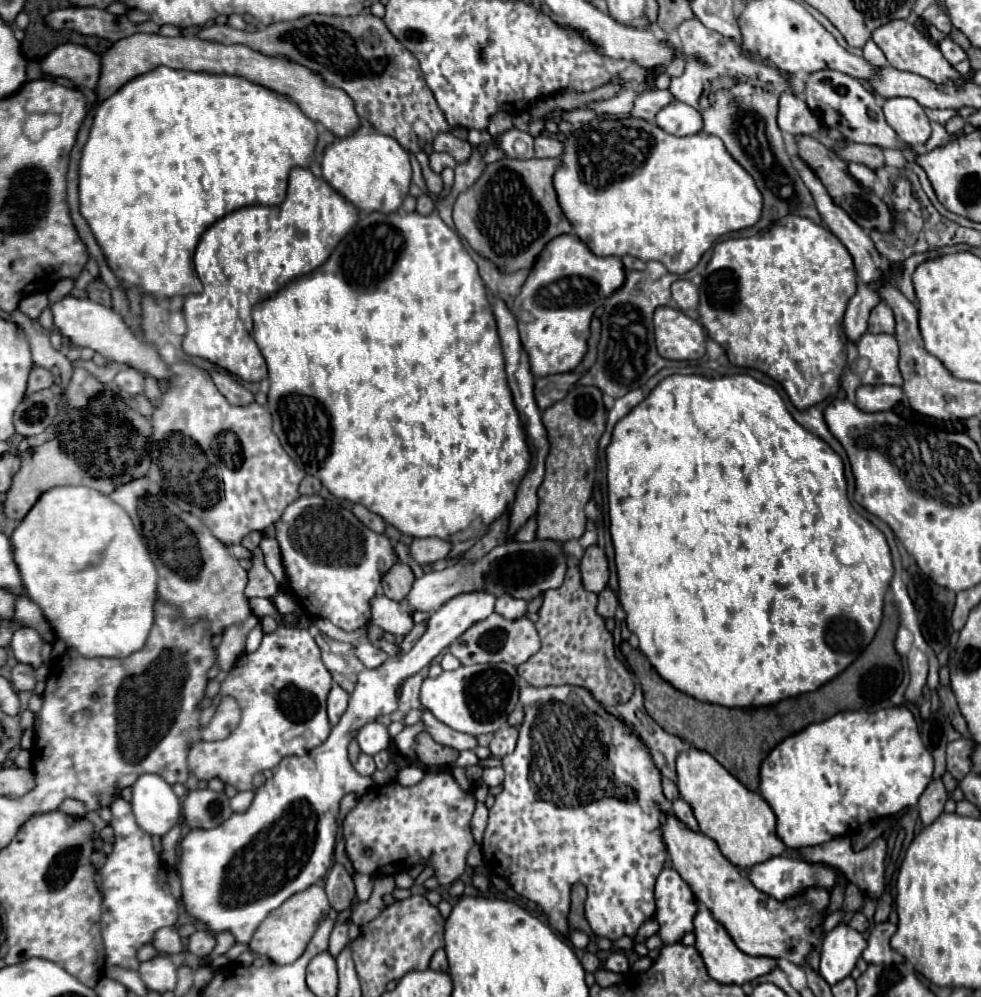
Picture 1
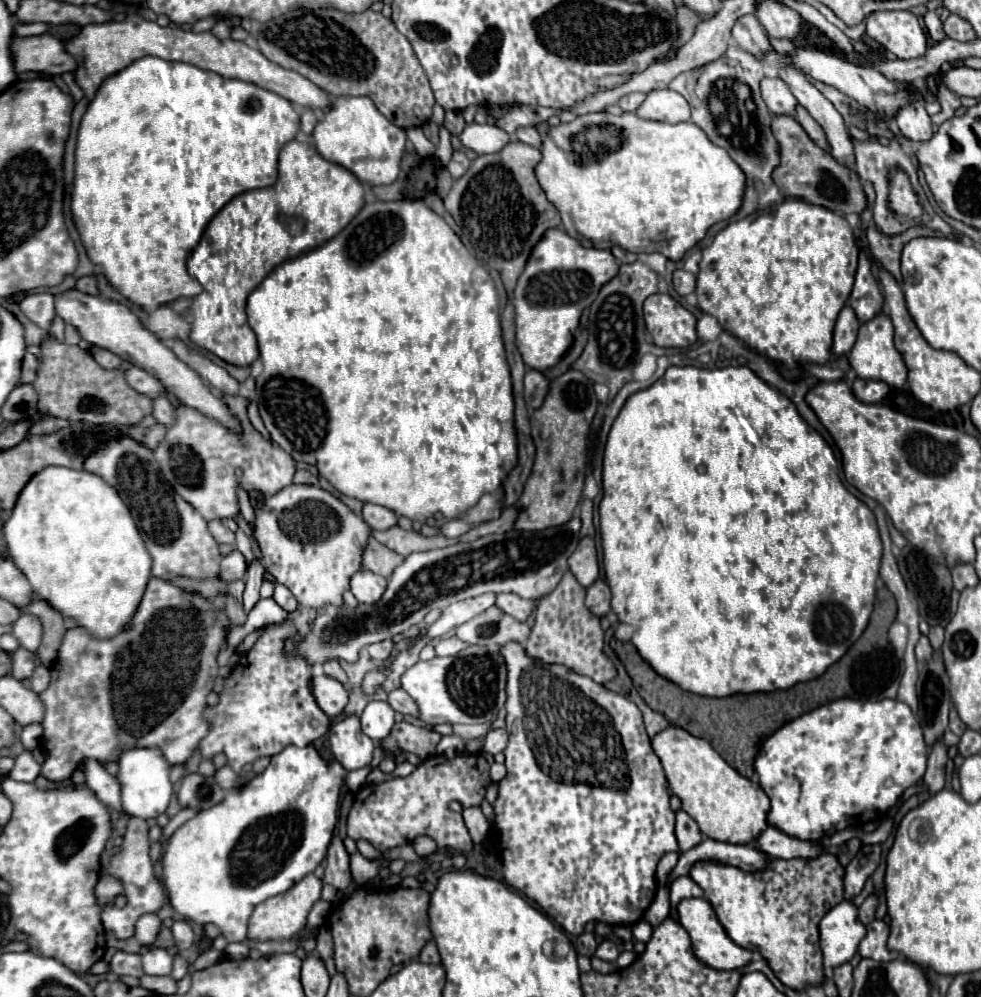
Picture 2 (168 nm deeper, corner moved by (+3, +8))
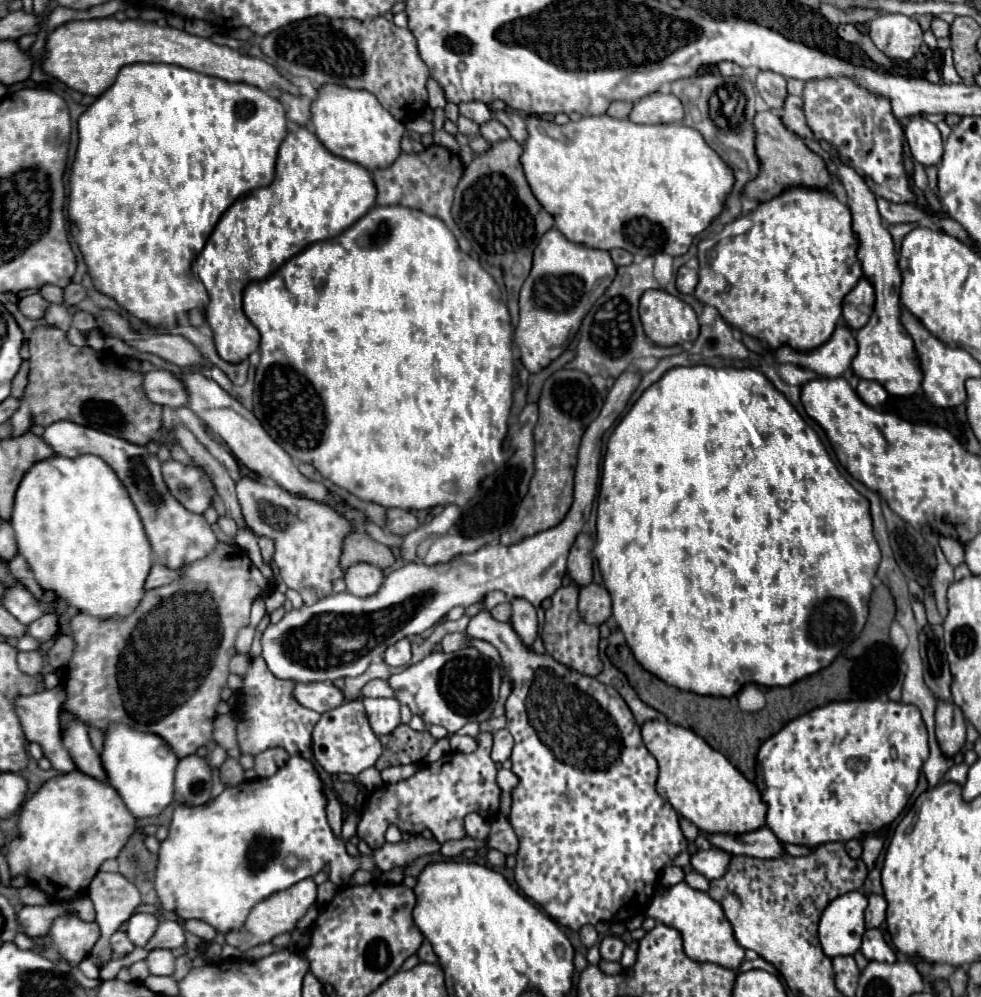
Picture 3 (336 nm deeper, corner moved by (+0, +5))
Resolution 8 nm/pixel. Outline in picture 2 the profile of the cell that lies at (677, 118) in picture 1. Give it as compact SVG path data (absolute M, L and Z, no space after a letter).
M656 89L646 95L636 115L642 119L652 119L652 121L680 123L680 121L690 121L690 105L676 91Z

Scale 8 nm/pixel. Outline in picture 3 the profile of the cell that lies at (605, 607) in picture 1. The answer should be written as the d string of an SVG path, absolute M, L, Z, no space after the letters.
M587 584L579 594L579 614L589 624L603 624L611 616L611 596L605 586Z

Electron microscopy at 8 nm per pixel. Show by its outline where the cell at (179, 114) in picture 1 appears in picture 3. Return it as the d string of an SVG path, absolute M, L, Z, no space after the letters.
M129 64L121 68L117 74L117 80L113 86L109 86L83 114L77 122L79 142L77 146L77 156L71 168L71 194L69 194L69 222L71 222L71 236L79 244L79 250L85 258L85 264L89 268L89 276L93 278L93 284L99 292L111 296L117 300L121 308L125 308L129 314L145 320L151 326L161 326L161 328L173 328L177 324L177 314L179 312L189 312L191 308L203 306L209 302L207 290L201 284L199 278L191 274L191 262L197 258L197 254L203 250L207 238L211 236L217 220L221 214L243 194L255 190L255 188L265 188L273 182L275 178L275 160L277 160L277 150L281 142L287 136L287 116L283 104L269 96L267 92L249 86L249 84L231 84L221 78L213 78L195 70L187 70L181 66L171 66L171 64Z

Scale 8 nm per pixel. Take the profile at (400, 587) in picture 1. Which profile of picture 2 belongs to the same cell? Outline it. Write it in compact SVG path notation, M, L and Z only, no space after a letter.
M374 537L368 539L366 549L362 553L362 569L378 573L382 577L390 577L390 573L404 561L402 555L388 549L386 545L378 543Z

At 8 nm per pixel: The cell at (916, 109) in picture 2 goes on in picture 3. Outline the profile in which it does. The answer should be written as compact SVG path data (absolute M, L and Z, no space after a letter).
M915 116L905 126L905 138L909 142L911 154L923 166L937 164L943 156L941 132L923 116Z

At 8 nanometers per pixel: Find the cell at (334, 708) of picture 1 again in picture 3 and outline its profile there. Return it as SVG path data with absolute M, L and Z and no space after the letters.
M295 684L295 700L319 714L345 704L345 694L335 684Z

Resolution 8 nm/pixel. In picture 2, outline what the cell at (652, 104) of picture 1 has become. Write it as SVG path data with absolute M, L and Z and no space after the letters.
M628 93L628 95L620 97L618 107L620 107L622 111L636 111L638 105L644 101L644 97L646 97L644 93Z

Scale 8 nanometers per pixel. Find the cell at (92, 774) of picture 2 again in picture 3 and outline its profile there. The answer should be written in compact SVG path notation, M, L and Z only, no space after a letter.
M61 712L61 728L63 736L67 736L63 738L63 744L67 744L67 750L73 762L77 764L77 768L95 780L107 782L105 768L101 768L101 758L93 750L91 740L87 736L87 726L81 720L77 720L73 714Z

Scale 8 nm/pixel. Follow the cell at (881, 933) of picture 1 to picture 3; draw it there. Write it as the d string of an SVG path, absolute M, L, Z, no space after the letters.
M871 928L863 934L863 944L861 944L861 952L867 960L877 960L877 962L895 962L897 956L895 952L889 948L889 944L885 942L881 930Z

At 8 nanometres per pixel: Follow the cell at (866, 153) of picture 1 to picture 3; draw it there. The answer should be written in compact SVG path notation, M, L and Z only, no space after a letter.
M787 96L785 100L785 110L781 110L781 120L783 124L793 130L797 136L801 136L803 140L815 140L813 130L809 128L807 120L805 120L805 112L803 112L803 100L801 96Z

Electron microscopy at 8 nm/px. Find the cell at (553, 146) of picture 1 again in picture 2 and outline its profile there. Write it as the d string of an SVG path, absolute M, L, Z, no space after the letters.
M520 127L516 131L516 137L518 137L518 141L522 141L526 145L532 145L532 147L542 145L542 139L540 139L540 135L538 135L538 131L534 127Z

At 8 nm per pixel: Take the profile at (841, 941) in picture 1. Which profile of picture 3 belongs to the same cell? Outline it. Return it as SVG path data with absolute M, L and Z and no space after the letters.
M849 892L829 902L819 922L819 940L829 958L851 956L861 948L865 908L867 898L861 892Z

